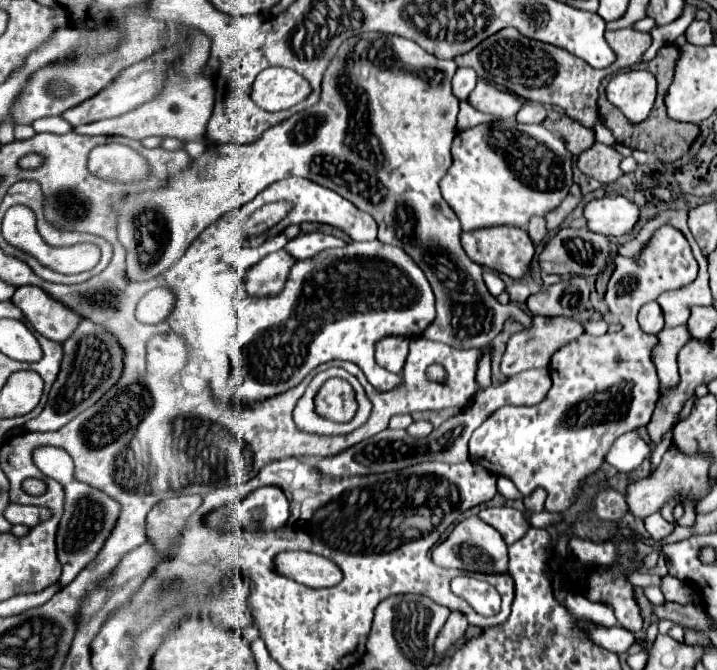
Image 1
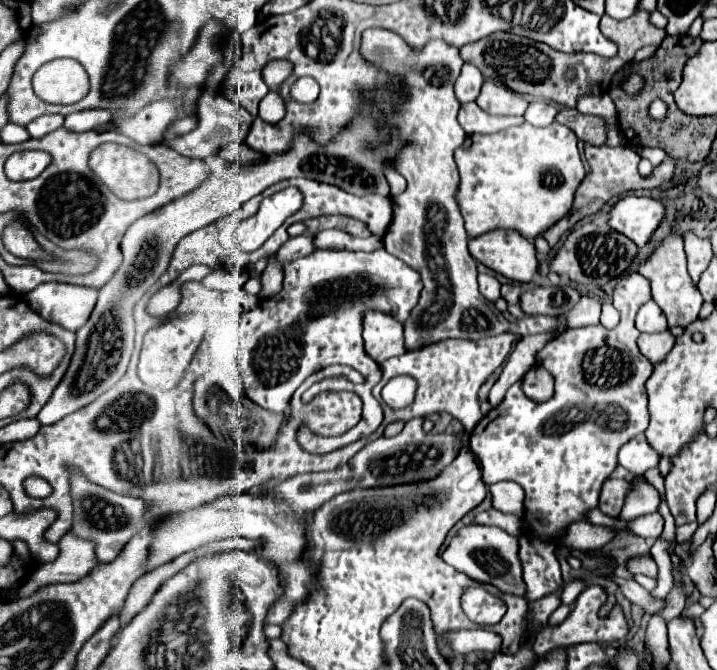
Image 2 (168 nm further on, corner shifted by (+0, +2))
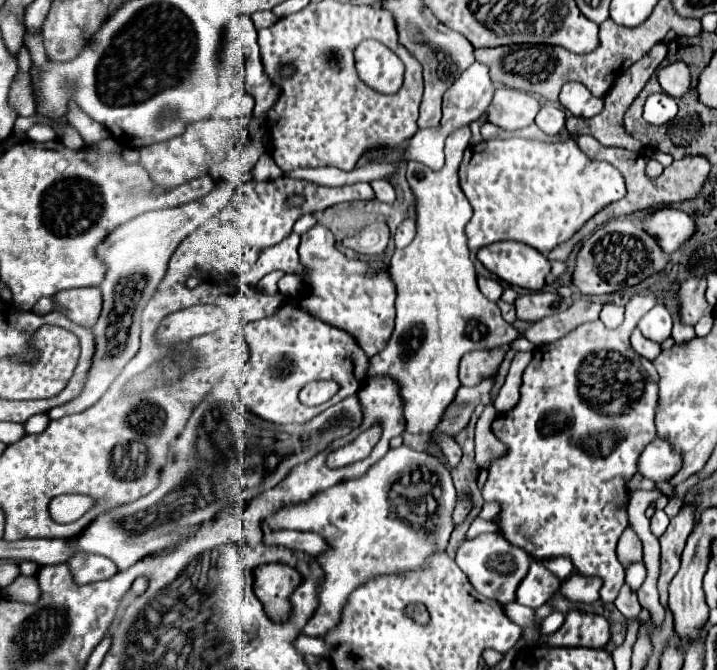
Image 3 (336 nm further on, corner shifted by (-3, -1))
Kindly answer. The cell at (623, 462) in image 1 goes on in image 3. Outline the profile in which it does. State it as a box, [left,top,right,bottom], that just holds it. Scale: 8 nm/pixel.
[637,439,681,481]

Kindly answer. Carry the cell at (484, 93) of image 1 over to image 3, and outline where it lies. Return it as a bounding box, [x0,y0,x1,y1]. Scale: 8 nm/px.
[487,87,541,131]

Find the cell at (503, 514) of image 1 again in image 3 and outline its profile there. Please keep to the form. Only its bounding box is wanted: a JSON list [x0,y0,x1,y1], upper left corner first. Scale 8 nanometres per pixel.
[467,517,499,539]

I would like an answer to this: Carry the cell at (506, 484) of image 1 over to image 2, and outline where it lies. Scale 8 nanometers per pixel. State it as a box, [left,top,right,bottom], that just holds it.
[488,482,524,516]

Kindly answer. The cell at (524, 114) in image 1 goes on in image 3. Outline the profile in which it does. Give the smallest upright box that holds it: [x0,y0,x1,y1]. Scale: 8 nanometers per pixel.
[535,105,567,135]

